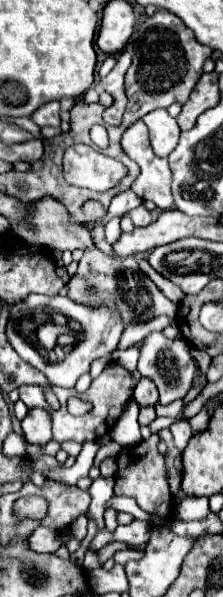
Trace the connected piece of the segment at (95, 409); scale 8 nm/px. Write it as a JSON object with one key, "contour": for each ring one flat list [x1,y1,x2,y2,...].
{"contour":[[110,363,110,365,100,373,100,377,96,377,96,379,92,381,92,385,88,387,88,391,84,391,84,393,78,393,76,389,66,391,66,389,60,389,60,387,52,387,52,391,54,391,56,395,58,395,58,393,76,393,78,399,82,399,82,401,86,401,86,403,92,405,92,409,90,409,88,413,80,415,80,417,74,417,74,415,68,413,68,409,66,409,66,399,62,399,60,411,48,411,50,417,52,417,54,441,62,443,62,441,66,441,66,439,72,439,72,441,84,443,84,441,98,439,98,437,102,437,104,433,112,431,112,425,118,421,120,413,124,411,124,405,126,405,126,403,130,401,130,397,132,397,134,385,136,385,136,383,134,383,134,375,132,375,128,369,124,369,124,367,116,365,116,363]]}

